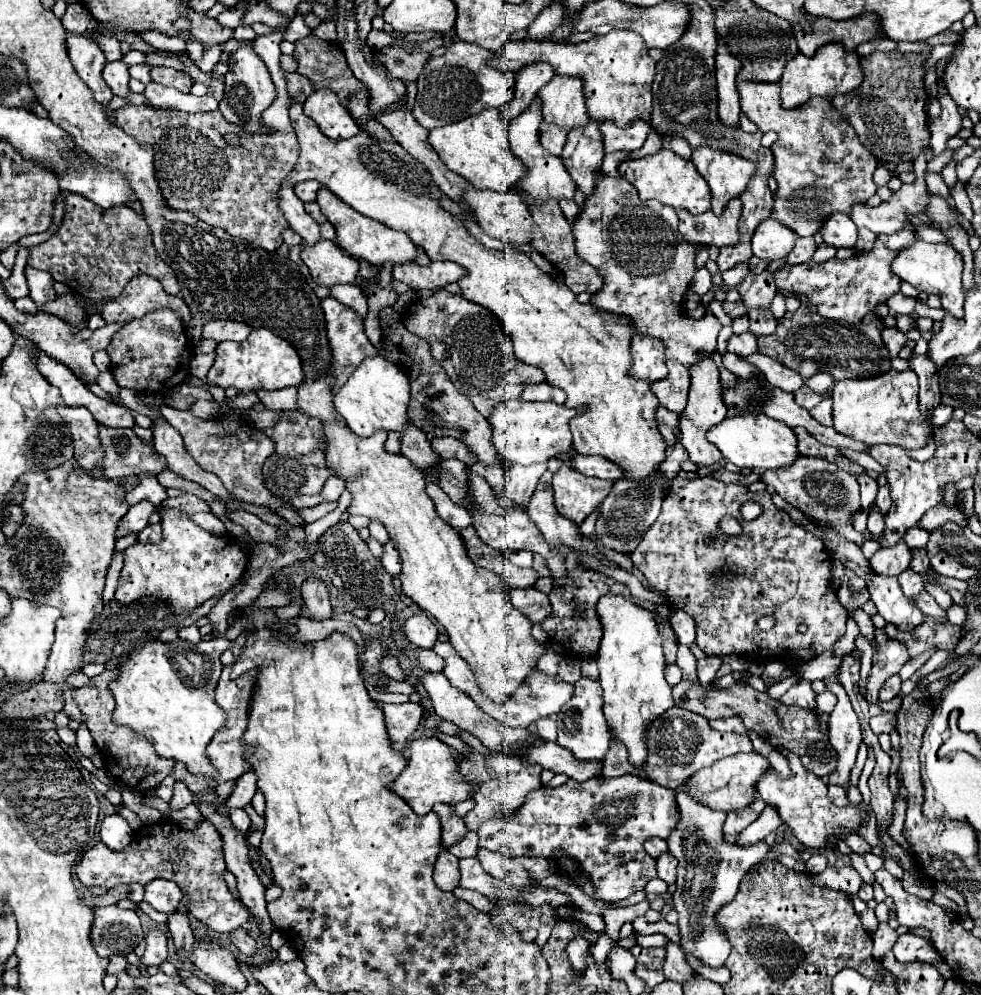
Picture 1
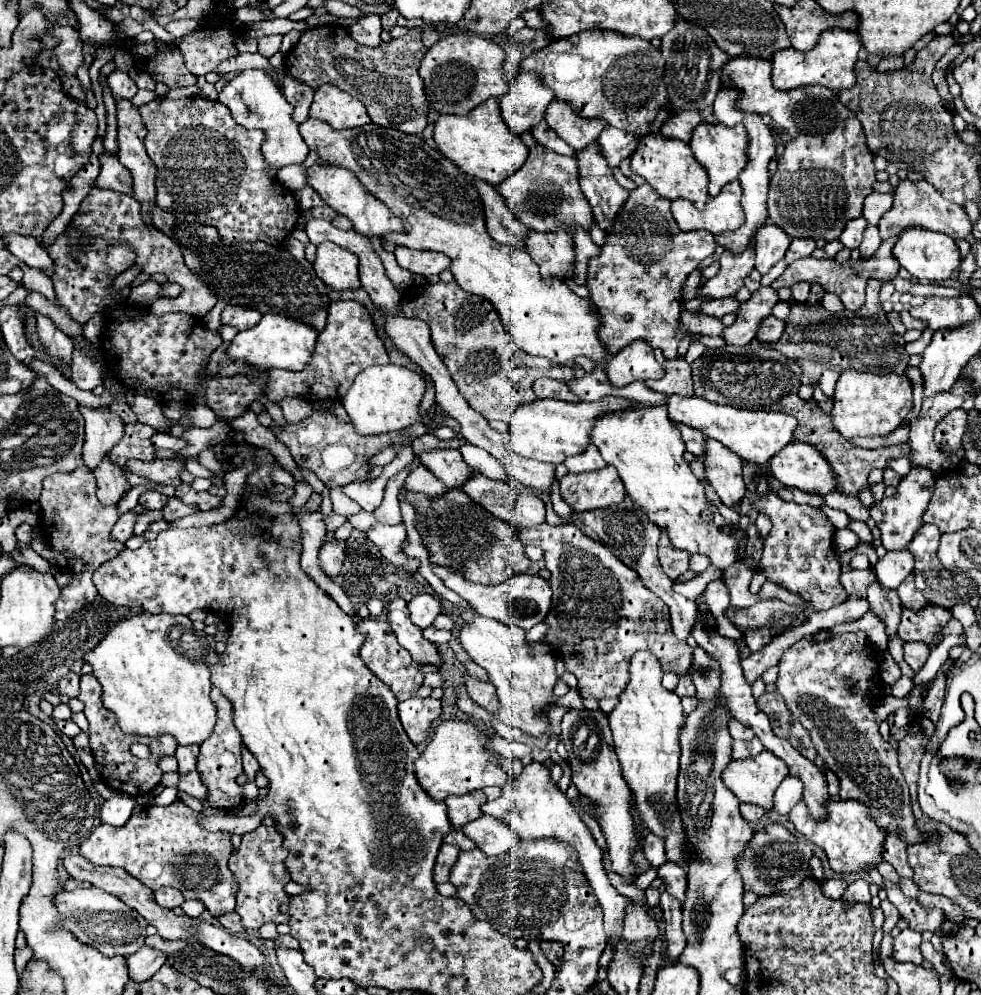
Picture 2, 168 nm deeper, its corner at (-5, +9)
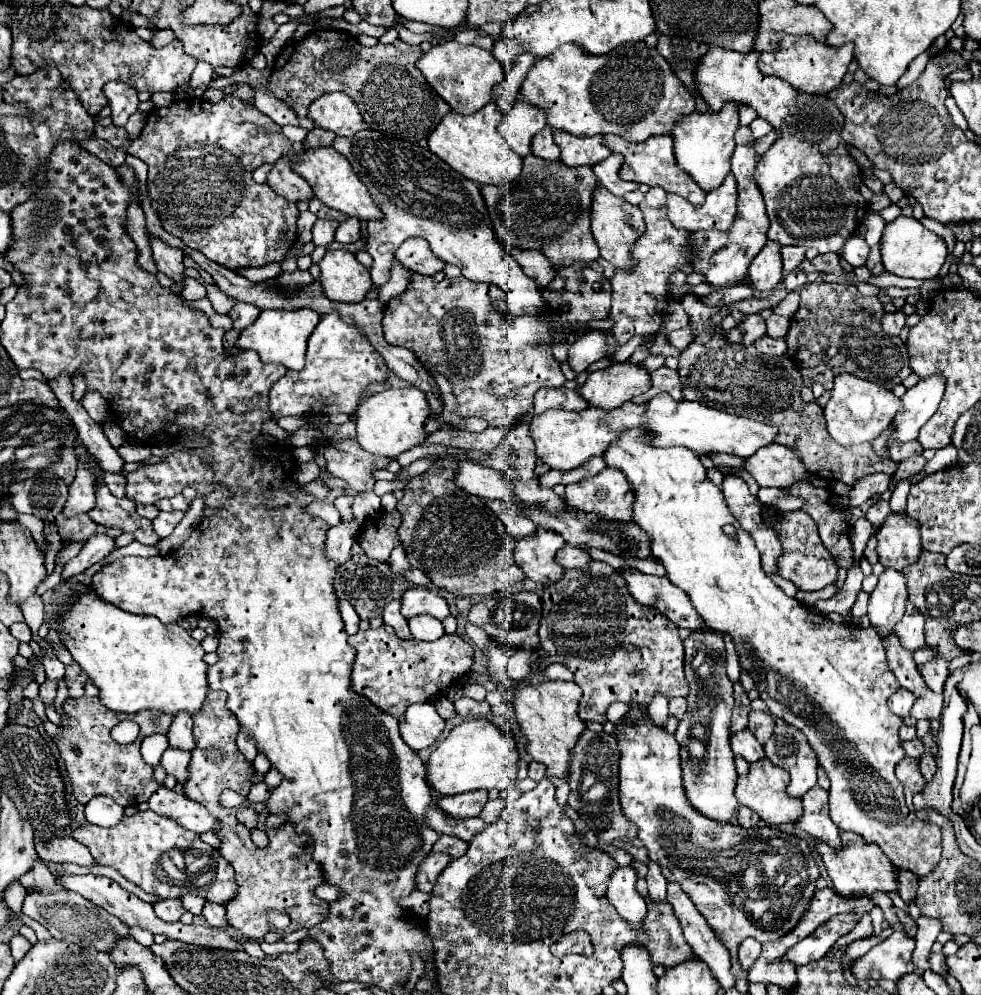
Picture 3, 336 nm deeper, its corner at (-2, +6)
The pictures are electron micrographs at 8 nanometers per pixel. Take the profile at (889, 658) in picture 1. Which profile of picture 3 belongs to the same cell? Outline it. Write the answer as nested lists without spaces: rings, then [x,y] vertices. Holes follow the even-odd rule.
[[[929,660],[927,664],[919,666],[919,672],[921,672],[927,686],[933,692],[943,692],[943,684],[945,684],[945,680],[949,676],[949,662],[945,662],[945,660]]]

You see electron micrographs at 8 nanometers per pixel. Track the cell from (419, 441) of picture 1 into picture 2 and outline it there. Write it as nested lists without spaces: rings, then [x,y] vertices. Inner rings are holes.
[[[430,449],[416,455],[416,459],[428,467],[444,485],[452,487],[460,487],[474,473],[456,449]]]

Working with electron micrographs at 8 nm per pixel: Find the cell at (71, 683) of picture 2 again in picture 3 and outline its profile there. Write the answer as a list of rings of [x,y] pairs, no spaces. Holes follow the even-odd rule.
[[[71,664],[65,668],[65,678],[67,678],[67,688],[69,688],[69,696],[79,698],[85,694],[85,684],[89,682],[89,676],[83,668],[79,668],[79,664]]]

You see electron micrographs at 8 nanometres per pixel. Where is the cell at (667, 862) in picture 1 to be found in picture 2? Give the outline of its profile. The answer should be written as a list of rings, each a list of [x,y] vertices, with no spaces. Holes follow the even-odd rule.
[[[666,861],[660,867],[656,867],[658,877],[664,881],[664,887],[670,895],[684,901],[684,887],[686,887],[686,873],[684,867],[680,867],[674,861]]]

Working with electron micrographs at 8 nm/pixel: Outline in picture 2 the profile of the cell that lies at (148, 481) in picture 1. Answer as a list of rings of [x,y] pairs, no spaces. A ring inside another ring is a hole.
[[[146,491],[146,493],[140,495],[138,503],[142,507],[146,507],[146,509],[162,509],[166,505],[166,501],[168,501],[168,497],[164,493],[160,493],[160,491]]]

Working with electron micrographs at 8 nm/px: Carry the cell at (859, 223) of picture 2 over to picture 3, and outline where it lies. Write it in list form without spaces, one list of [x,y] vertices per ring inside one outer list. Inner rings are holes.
[[[849,238],[843,248],[843,256],[851,266],[863,266],[869,256],[869,246],[863,238]]]

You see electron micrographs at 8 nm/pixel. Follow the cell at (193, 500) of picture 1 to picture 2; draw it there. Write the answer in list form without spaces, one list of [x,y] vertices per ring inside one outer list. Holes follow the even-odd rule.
[[[170,497],[170,501],[164,507],[164,519],[170,523],[170,521],[174,521],[178,517],[184,517],[184,515],[190,515],[190,513],[196,513],[196,511],[198,511],[196,505],[186,505],[178,497]]]

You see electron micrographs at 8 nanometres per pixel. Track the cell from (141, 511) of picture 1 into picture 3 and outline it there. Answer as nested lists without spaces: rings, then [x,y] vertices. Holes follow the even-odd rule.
[[[97,534],[97,536],[91,536],[83,550],[79,552],[79,556],[75,556],[73,560],[69,560],[65,566],[63,566],[63,572],[61,572],[61,578],[63,580],[69,580],[77,574],[83,574],[89,566],[101,562],[115,546],[115,540],[105,536],[105,534]]]

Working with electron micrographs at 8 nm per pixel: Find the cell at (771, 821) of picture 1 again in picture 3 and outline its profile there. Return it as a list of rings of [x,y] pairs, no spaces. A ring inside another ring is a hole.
[[[777,720],[773,734],[763,744],[763,748],[767,760],[791,774],[791,784],[787,788],[791,796],[803,796],[817,784],[817,754],[801,730]]]

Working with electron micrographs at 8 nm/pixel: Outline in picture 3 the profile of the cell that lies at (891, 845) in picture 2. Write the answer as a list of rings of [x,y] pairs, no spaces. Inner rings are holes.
[[[897,872],[897,880],[901,884],[901,898],[905,902],[913,902],[917,894],[917,876],[909,872]]]

